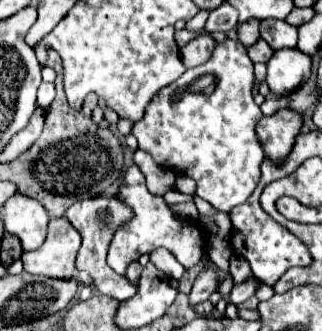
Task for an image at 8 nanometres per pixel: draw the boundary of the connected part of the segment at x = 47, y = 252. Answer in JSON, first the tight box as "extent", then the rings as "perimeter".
{"extent":[22,219,80,279],"perimeter":[[[52,219],[44,245],[22,255],[24,271],[52,279],[70,279],[76,271],[74,263],[78,249],[80,233],[68,223],[68,219]]]}

